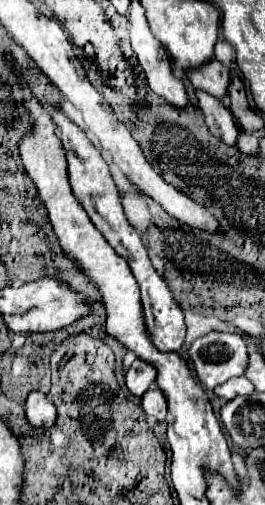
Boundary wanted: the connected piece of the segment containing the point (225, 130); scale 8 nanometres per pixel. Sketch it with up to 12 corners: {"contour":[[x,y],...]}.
{"contour":[[196,90],[212,136],[234,146],[240,132],[222,100]]}

